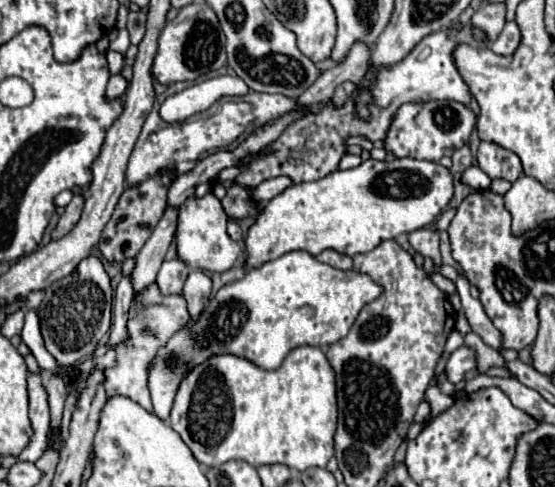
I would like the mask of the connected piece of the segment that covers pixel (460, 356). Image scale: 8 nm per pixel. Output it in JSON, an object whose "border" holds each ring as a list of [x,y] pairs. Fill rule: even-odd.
{"border":[[[462,345],[460,349],[456,349],[456,351],[450,355],[450,359],[448,359],[448,363],[446,363],[446,379],[456,385],[456,383],[460,383],[460,381],[464,379],[464,375],[466,375],[470,369],[474,369],[474,367],[476,367],[474,351]]]}

